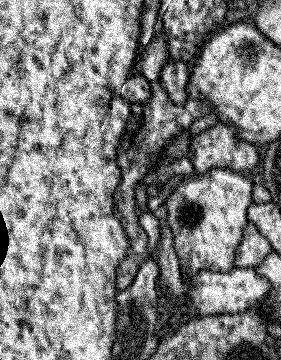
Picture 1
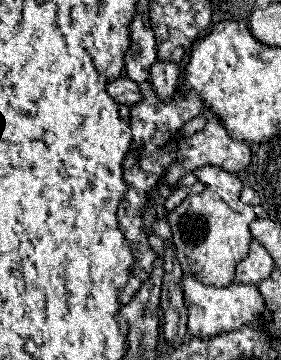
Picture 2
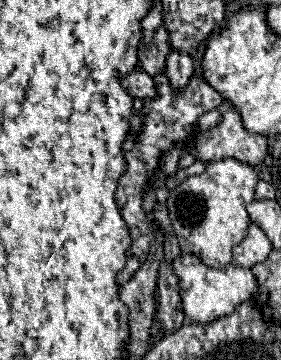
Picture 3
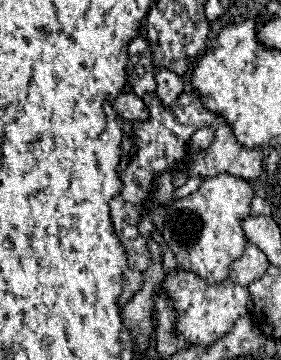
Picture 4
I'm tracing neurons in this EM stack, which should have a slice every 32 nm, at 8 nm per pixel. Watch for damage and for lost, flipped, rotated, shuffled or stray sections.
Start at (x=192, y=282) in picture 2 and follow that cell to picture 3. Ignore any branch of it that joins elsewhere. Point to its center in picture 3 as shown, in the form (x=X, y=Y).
(x=207, y=293)

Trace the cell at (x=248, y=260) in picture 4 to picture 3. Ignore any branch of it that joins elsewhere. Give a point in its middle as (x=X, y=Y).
(x=257, y=248)

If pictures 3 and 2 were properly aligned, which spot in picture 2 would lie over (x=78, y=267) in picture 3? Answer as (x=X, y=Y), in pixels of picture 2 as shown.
(x=80, y=285)

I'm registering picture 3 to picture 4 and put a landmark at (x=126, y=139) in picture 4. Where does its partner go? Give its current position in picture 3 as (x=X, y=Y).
(x=135, y=117)

